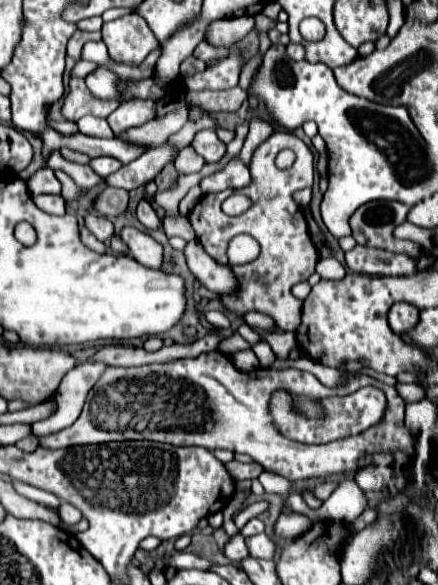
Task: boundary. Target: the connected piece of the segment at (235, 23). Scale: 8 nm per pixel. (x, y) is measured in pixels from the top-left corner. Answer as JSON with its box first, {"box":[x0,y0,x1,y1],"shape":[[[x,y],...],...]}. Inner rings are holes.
{"box":[206,17,252,47],"shape":[[[250,17],[212,21],[206,41],[212,43],[212,45],[228,45],[228,47],[232,47],[234,43],[238,43],[252,29],[252,23],[248,23],[248,21],[250,21]]]}

